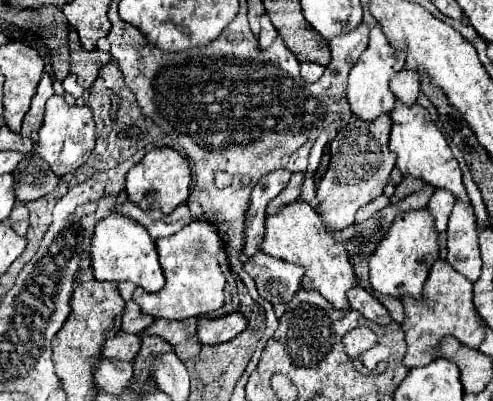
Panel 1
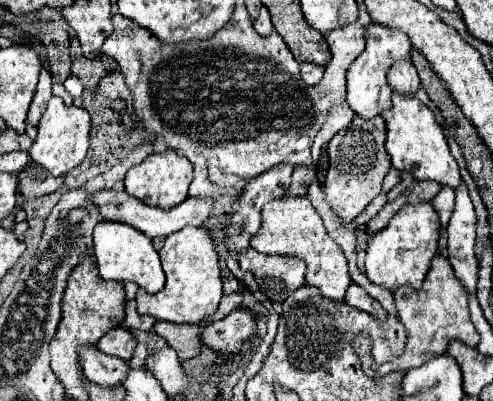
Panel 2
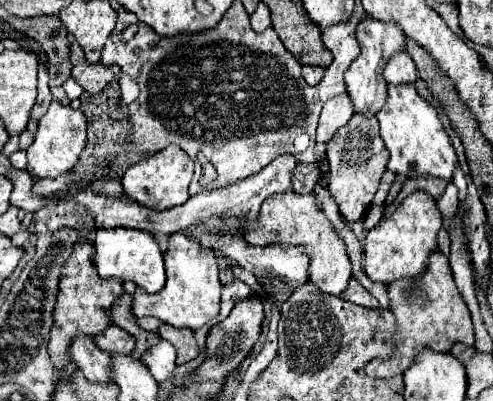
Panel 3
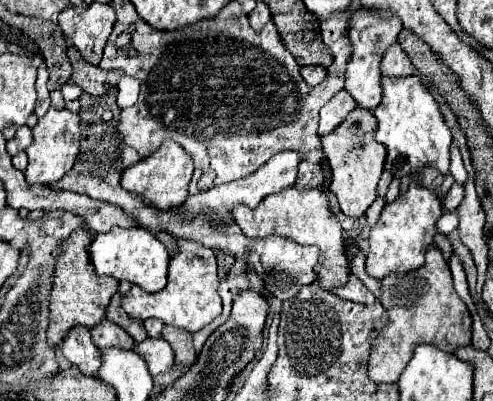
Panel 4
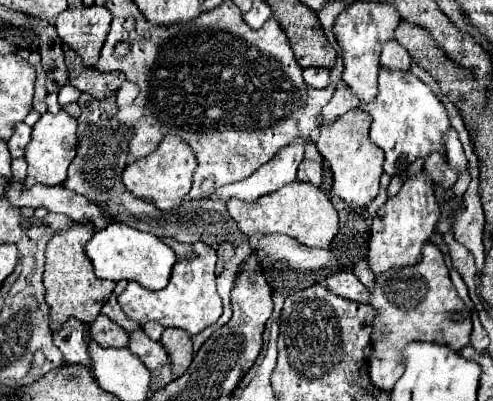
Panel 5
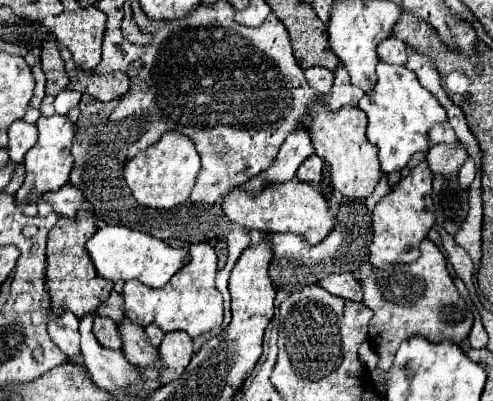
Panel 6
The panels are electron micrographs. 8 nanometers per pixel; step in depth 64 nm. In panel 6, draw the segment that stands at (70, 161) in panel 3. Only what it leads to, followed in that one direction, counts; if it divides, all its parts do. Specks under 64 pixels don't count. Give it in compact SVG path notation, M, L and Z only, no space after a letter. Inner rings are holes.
M40 116L36 122L38 128L38 142L28 150L28 154L24 156L24 166L26 166L26 180L22 184L22 188L16 194L16 202L24 204L24 200L28 196L36 194L44 194L56 188L62 188L68 182L70 170L72 170L72 154L70 154L70 146L72 146L72 138L74 138L74 124L68 120L68 116Z

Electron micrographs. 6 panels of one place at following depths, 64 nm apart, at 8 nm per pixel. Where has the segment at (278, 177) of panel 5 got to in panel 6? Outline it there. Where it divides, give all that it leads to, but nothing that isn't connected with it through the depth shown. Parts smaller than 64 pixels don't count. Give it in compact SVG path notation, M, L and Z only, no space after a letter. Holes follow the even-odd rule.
M298 128L296 132L292 132L286 142L282 144L276 160L272 166L268 166L266 170L262 170L260 174L252 176L246 184L240 184L236 188L244 190L246 194L254 196L258 194L262 188L272 186L272 184L282 184L288 180L296 178L296 170L298 166L304 162L304 158L308 158L310 154L314 154L310 136L304 128Z

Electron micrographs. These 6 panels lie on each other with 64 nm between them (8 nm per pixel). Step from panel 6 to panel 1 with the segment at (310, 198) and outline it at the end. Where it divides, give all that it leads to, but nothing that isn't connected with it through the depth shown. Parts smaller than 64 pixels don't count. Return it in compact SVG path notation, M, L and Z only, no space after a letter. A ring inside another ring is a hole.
M298 200L296 204L288 204L280 208L280 212L266 216L266 238L262 244L262 252L304 266L306 272L304 272L304 282L300 284L300 288L318 290L334 308L350 310L346 292L356 286L354 268L348 262L344 244L336 242L326 232L324 224L320 224L318 212L310 204Z

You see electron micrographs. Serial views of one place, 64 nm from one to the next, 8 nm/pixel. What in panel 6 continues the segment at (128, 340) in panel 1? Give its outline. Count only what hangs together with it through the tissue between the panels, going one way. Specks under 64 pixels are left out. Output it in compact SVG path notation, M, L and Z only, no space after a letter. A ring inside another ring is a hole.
M94 316L92 332L104 348L122 348L122 338L118 332L118 324L114 320L108 320L104 316Z

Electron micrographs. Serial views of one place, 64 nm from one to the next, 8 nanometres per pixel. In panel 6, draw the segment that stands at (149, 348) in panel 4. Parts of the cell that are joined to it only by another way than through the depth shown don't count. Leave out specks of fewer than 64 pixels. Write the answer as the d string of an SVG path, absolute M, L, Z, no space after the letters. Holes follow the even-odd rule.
M124 318L118 326L120 326L122 342L124 342L122 350L128 356L128 360L132 360L140 368L148 368L160 358L158 348L150 344L142 326L132 324L128 318Z

